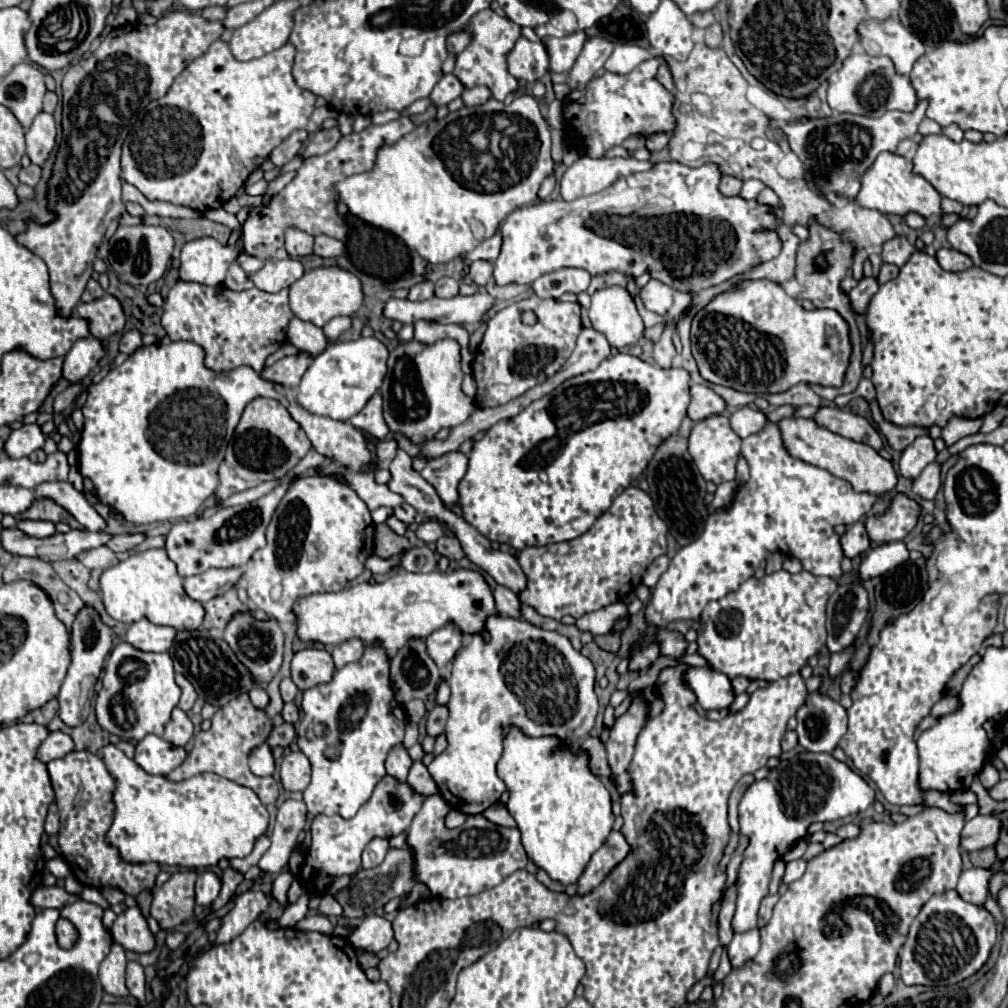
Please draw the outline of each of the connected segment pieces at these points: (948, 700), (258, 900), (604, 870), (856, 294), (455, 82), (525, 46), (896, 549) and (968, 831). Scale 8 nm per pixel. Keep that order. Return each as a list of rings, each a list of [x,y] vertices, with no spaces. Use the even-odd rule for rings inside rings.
[[[945,694],[935,706],[933,706],[933,710],[931,710],[931,716],[933,718],[939,718],[939,716],[943,716],[943,714],[949,714],[949,712],[953,712],[955,708],[959,706],[959,700],[957,700],[957,696],[955,694]]]
[[[249,890],[241,896],[237,896],[233,910],[223,918],[223,926],[217,932],[215,942],[208,943],[204,950],[207,950],[213,944],[231,942],[235,936],[239,936],[239,932],[243,932],[253,920],[257,920],[267,910],[267,904],[269,904],[269,898],[263,892]]]
[[[611,832],[605,844],[591,856],[583,874],[579,876],[579,894],[591,892],[603,882],[603,878],[629,854],[629,844],[621,832]]]
[[[863,278],[851,292],[849,292],[849,302],[851,302],[851,310],[855,314],[865,316],[867,308],[869,308],[869,300],[871,296],[879,290],[879,284],[875,278]]]
[[[445,74],[439,82],[437,82],[437,86],[433,88],[433,92],[431,92],[431,100],[433,100],[433,104],[435,106],[445,106],[445,104],[449,104],[451,100],[455,100],[455,98],[459,98],[461,94],[463,94],[463,84],[459,82],[459,78],[455,76],[455,74]]]
[[[519,38],[507,54],[507,70],[517,80],[537,82],[545,76],[547,68],[549,56],[541,42],[529,42],[527,38]]]
[[[889,542],[889,544],[881,544],[871,548],[863,560],[861,566],[857,568],[857,576],[859,580],[871,580],[877,576],[883,576],[885,572],[897,568],[899,564],[909,560],[909,550],[905,546],[905,542]]]
[[[975,816],[965,822],[961,834],[961,848],[967,852],[983,850],[987,846],[995,846],[1001,832],[1001,820],[997,816]]]

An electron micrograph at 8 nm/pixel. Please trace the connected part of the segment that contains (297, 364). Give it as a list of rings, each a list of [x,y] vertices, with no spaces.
[[[301,352],[299,356],[297,354],[295,356],[285,356],[285,358],[277,360],[273,366],[263,368],[261,376],[271,380],[271,382],[295,388],[295,386],[299,386],[299,380],[305,374],[305,370],[309,368],[309,364],[311,364],[311,354]]]

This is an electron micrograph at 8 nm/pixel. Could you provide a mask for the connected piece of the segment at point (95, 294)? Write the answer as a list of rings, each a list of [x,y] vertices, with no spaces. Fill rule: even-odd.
[[[89,280],[89,284],[87,284],[87,288],[85,288],[85,292],[83,292],[83,302],[91,302],[91,300],[97,300],[97,298],[101,298],[105,292],[103,292],[103,288],[99,286],[99,282],[97,280]]]

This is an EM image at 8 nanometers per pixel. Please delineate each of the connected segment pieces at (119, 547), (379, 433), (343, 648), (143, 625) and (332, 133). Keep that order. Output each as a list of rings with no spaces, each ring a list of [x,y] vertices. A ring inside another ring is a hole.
[[[135,532],[135,534],[117,534],[107,542],[107,548],[111,548],[113,552],[129,552],[133,550],[133,546],[141,544],[145,540],[143,534]]]
[[[375,392],[373,398],[367,402],[367,406],[351,418],[351,424],[355,428],[371,434],[373,438],[379,438],[379,440],[389,436],[389,428],[383,420],[383,400],[381,400],[379,392]]]
[[[345,640],[343,644],[335,646],[335,666],[343,668],[349,662],[357,662],[363,656],[365,644],[361,640]]]
[[[139,620],[127,630],[127,642],[145,652],[167,652],[177,630],[171,626],[157,626],[149,620]]]
[[[331,128],[331,130],[317,130],[309,136],[309,142],[307,142],[307,148],[301,152],[301,158],[311,158],[311,156],[319,156],[319,154],[325,154],[329,152],[337,142],[339,142],[341,134],[337,128]]]

